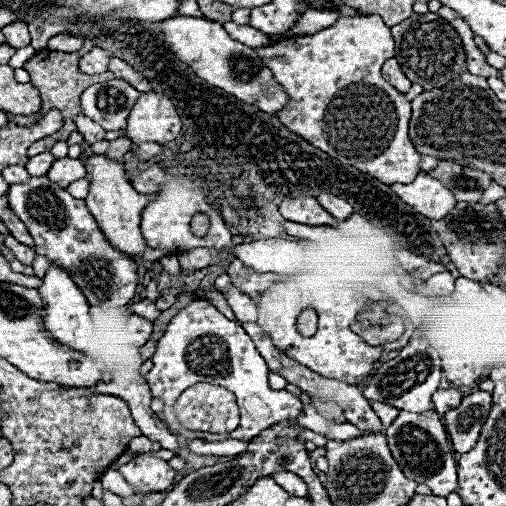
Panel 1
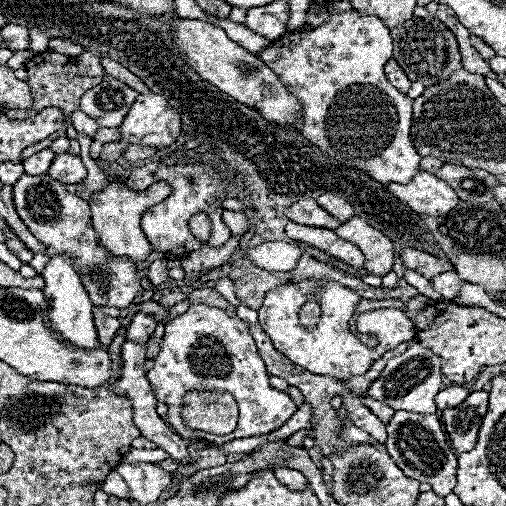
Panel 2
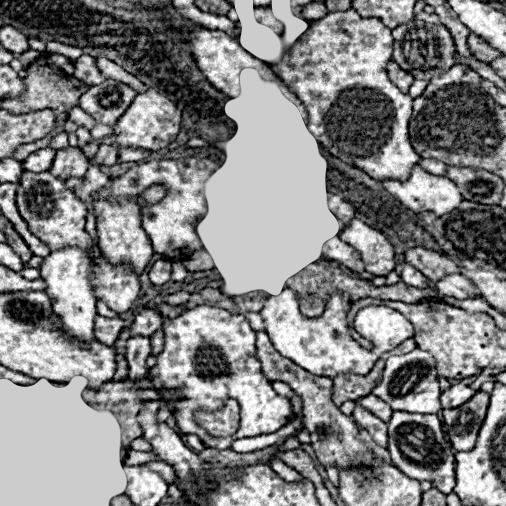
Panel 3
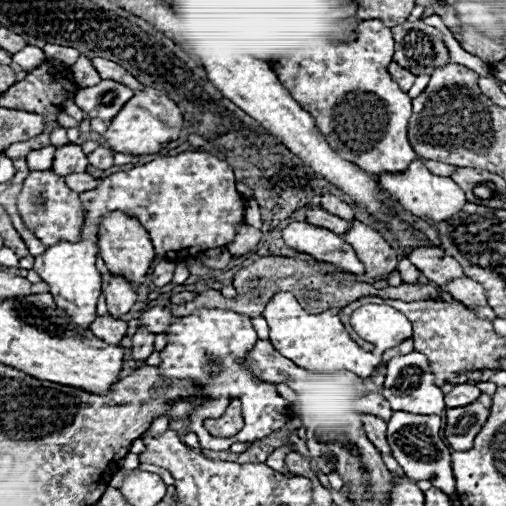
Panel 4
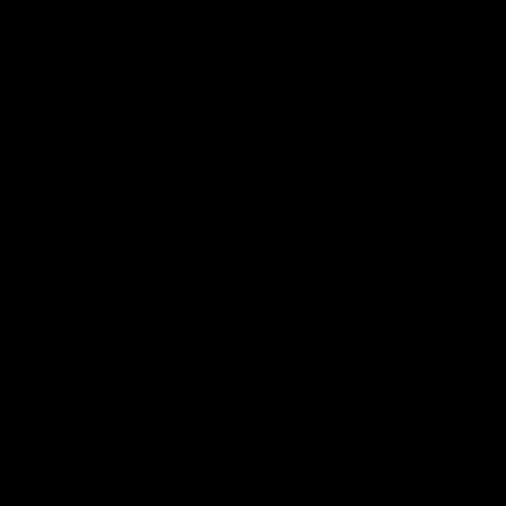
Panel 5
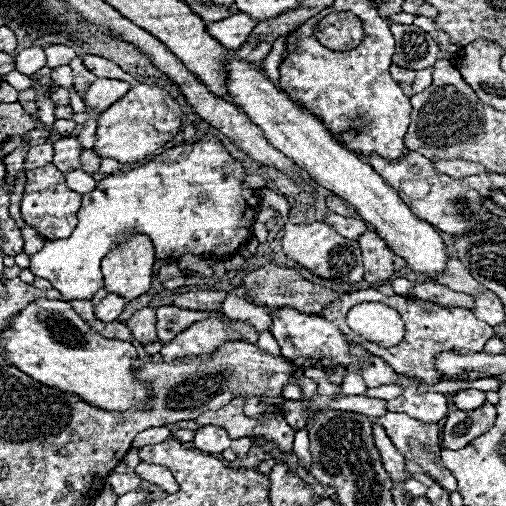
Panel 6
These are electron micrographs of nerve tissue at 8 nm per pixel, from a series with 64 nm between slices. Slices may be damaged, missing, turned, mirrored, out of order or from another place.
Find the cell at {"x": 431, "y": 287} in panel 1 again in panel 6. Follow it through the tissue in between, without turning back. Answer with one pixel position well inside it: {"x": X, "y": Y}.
{"x": 488, "y": 308}

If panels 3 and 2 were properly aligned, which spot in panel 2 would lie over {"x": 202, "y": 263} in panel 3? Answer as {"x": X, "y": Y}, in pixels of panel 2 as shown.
{"x": 202, "y": 263}

